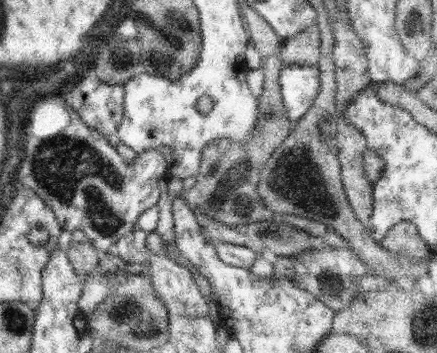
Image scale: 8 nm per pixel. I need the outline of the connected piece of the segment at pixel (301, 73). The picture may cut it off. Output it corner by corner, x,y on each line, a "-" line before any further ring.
285,66
279,82
286,114
291,121
297,121
306,114
319,92
319,68

